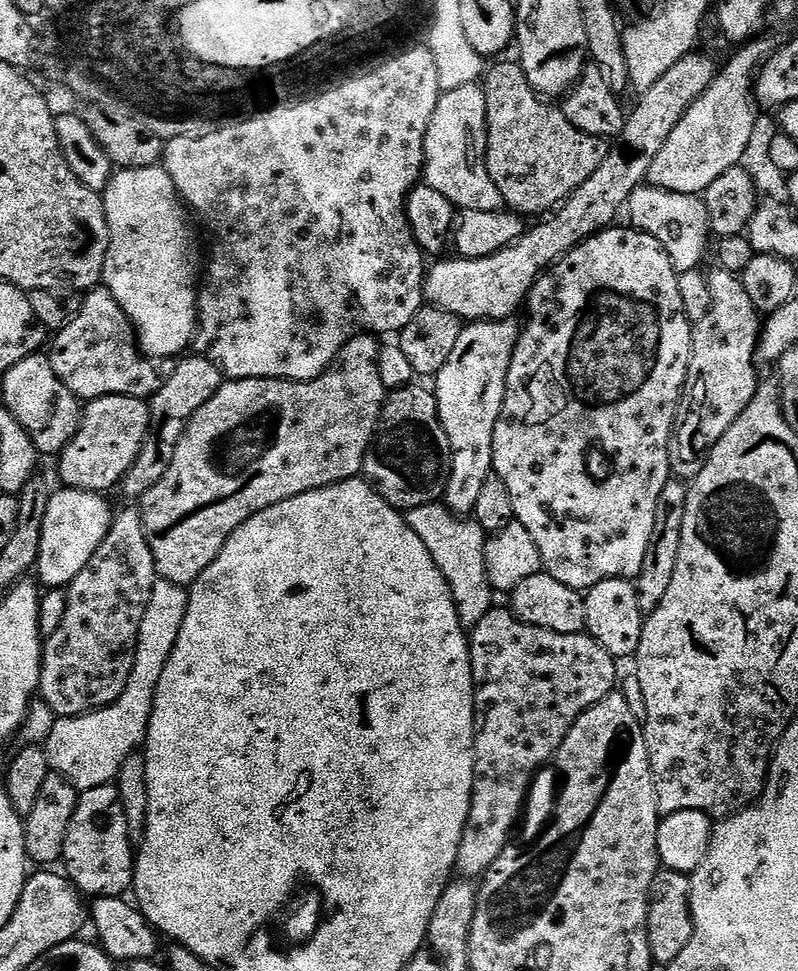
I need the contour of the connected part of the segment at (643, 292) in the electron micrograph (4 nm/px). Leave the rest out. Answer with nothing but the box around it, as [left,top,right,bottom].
[492,226,693,593]

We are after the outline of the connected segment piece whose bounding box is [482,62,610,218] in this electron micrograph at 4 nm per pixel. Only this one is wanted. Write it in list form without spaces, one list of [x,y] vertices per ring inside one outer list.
[[[519,63],[496,64],[487,69],[482,80],[482,87],[486,94],[486,118],[488,119],[488,173],[498,186],[505,205],[521,217],[539,217],[548,214],[557,206],[564,203],[574,190],[602,166],[610,144],[603,136],[582,134],[574,126],[570,126],[570,118],[555,103],[541,97],[533,90],[526,74]]]

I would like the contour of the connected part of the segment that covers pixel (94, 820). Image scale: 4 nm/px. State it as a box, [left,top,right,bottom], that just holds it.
[62,783,134,897]

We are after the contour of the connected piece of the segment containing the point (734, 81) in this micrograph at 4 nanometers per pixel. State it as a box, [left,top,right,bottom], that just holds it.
[647,38,777,196]

